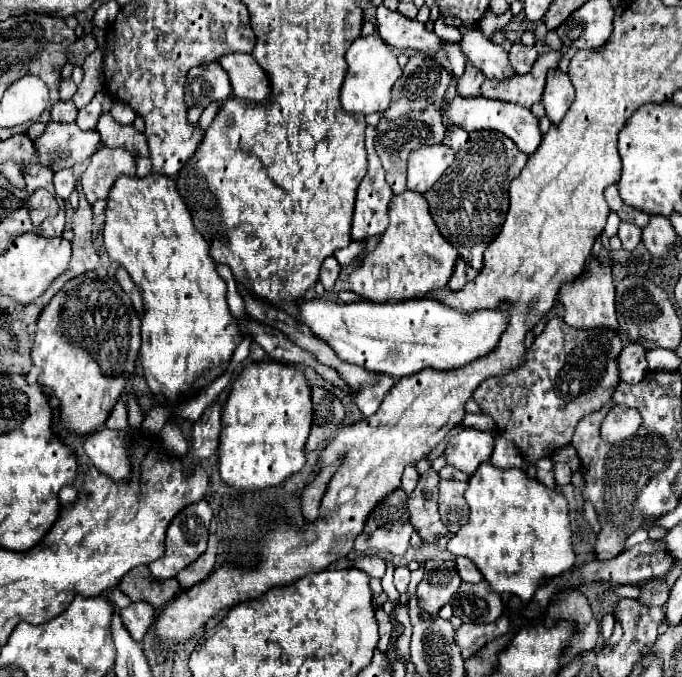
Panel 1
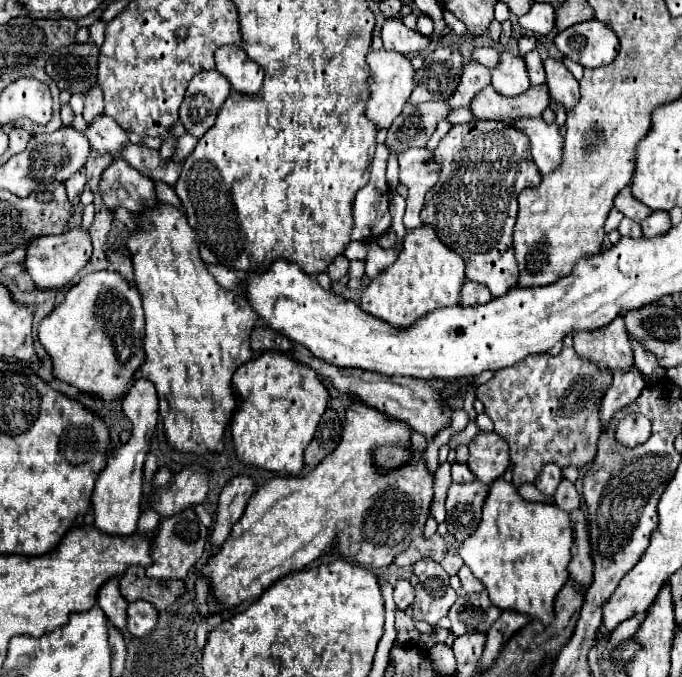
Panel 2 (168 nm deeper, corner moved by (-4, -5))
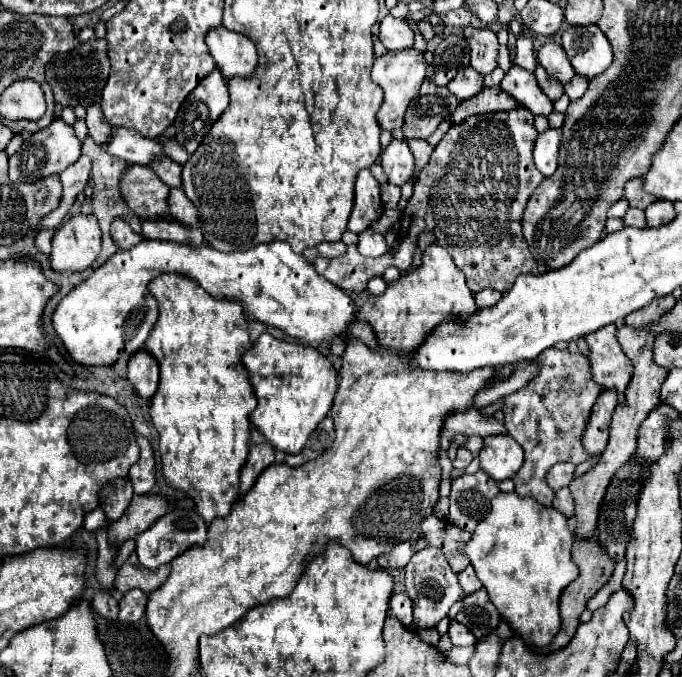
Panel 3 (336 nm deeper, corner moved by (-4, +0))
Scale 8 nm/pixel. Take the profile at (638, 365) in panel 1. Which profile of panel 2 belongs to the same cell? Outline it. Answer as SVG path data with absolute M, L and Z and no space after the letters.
M632 365L630 371L614 371L614 383L606 391L600 407L602 423L606 425L618 409L630 405L644 387L646 387L646 381L636 365Z

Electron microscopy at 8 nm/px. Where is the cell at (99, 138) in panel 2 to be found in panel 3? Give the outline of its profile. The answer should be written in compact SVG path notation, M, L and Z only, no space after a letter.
M126 128L114 130L112 140L106 144L106 150L112 152L112 156L122 158L128 166L134 166L134 164L150 166L154 158L164 154L160 142L144 138L136 130L126 130Z

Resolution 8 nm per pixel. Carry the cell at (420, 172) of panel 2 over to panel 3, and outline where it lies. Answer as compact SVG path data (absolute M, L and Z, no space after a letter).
M392 140L380 154L380 166L384 168L388 182L402 186L414 174L414 156L404 140Z

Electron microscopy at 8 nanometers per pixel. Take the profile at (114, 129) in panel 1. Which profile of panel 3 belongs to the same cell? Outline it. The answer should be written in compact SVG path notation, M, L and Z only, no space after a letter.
M160 160L160 164L152 164L152 170L160 176L160 180L164 180L164 184L168 184L170 188L182 188L182 168L178 162L174 160Z

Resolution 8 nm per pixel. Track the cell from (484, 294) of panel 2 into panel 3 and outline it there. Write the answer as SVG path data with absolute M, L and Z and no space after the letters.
M482 290L474 298L476 298L478 308L490 308L492 304L496 304L502 298L502 294L498 290Z

